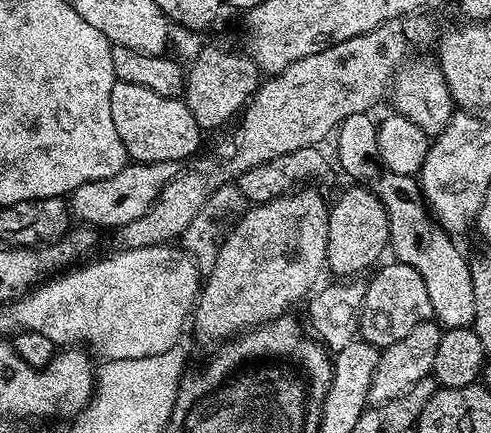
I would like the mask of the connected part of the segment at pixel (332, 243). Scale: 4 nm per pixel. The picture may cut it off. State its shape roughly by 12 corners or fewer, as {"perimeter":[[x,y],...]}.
{"perimeter":[[369,186],[329,209],[325,263],[368,273],[390,247],[388,214]]}

